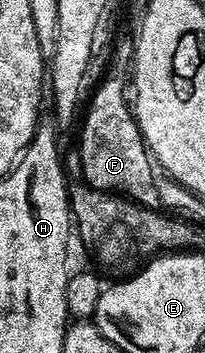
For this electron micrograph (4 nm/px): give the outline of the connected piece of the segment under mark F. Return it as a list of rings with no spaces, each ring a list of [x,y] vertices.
[[[115,72],[94,94],[81,132],[81,170],[94,191],[107,193],[121,190],[130,201],[147,210],[160,207],[159,196],[155,191],[154,165],[144,141],[144,136],[136,122],[132,109],[125,100],[127,78]]]

